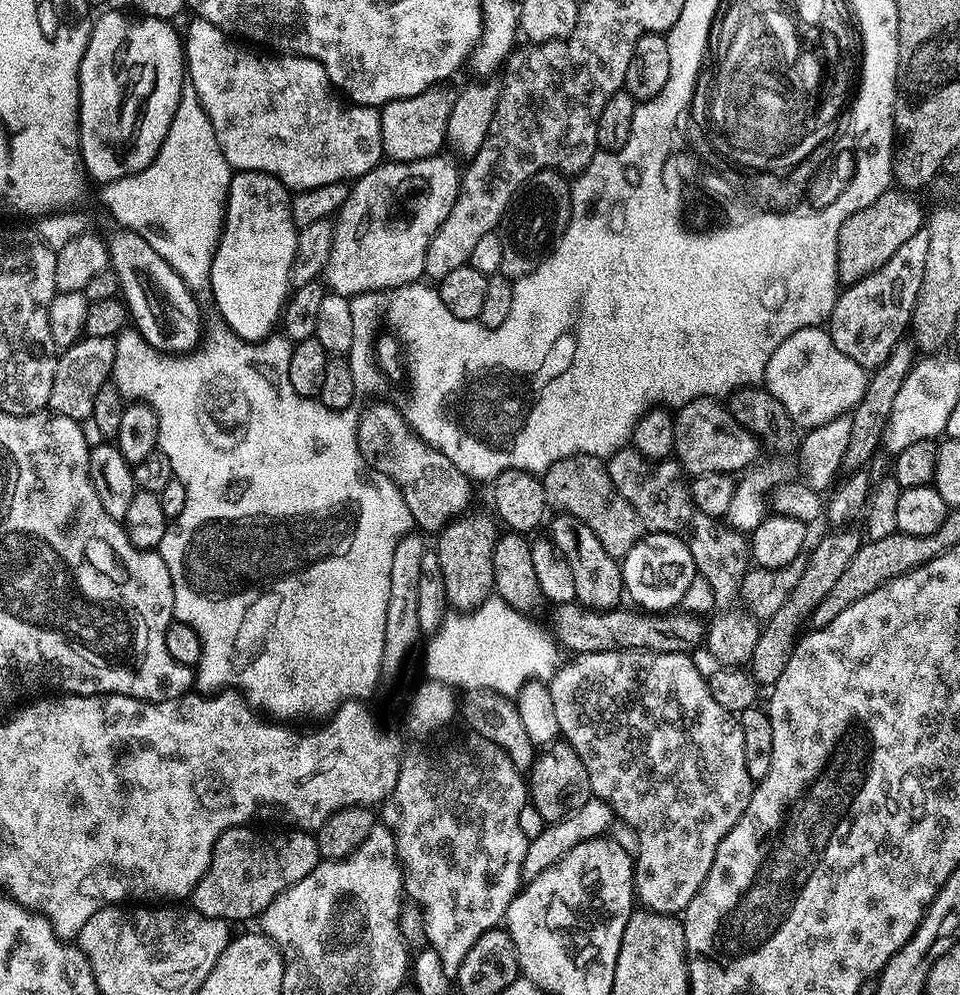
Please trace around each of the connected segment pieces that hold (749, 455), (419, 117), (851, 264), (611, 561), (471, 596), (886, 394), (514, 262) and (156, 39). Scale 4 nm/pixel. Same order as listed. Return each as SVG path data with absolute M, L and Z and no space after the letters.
M700 396L694 402L684 404L674 416L675 459L689 477L695 478L711 472L740 474L757 463L758 440L731 414L719 399Z
M448 86L428 88L422 94L410 98L398 98L379 109L382 126L382 146L384 156L392 162L424 160L427 156L437 155L440 147L445 147L448 138L450 110L454 99L453 89Z
M899 186L887 188L882 198L874 198L870 206L858 210L846 222L838 236L838 266L836 275L841 285L847 286L861 280L873 272L894 255L898 246L903 246L909 238L914 238L920 228L926 224L926 208L915 200L911 191Z
M563 514L553 517L553 520L551 517L547 521L546 536L570 566L570 574L574 574L575 603L597 610L615 609L619 605L616 603L619 602L620 596L622 600L625 595L624 574L617 559L606 554L606 550L602 550L602 542L598 542L594 530L590 530L586 522L578 522L578 518Z
M480 512L466 515L460 514L449 520L440 529L434 544L438 563L442 565L442 582L446 582L446 598L449 605L456 610L476 609L494 592L492 554L498 535L497 521L491 515L483 516Z
M908 338L900 340L894 346L894 350L890 350L886 362L882 362L882 366L871 369L866 390L850 413L852 425L850 426L850 446L846 446L844 459L845 473L861 471L865 467L864 463L875 454L876 447L878 449L881 447L888 419L894 410L894 398L898 398L898 390L902 390L902 382L906 382L906 374L910 374L912 365L918 359L917 345L910 340Z
M544 168L536 172L516 191L515 199L504 211L504 216L498 225L500 241L502 242L502 266L499 275L513 282L520 280L526 274L534 271L539 264L544 263L545 256L551 253L560 235L568 230L570 214L572 213L573 185L569 177L563 172L557 172L554 168Z
M120 10L107 11L102 13L100 17L95 17L92 33L86 46L86 54L80 63L80 159L83 171L85 173L88 171L97 180L97 185L100 186L113 184L116 180L132 176L135 172L141 172L156 157L166 134L170 130L170 122L174 118L174 110L178 108L180 94L186 86L186 61L182 40L178 32L176 36L175 30L170 28L172 26L167 21L156 20L153 16L137 18L135 15L125 14Z

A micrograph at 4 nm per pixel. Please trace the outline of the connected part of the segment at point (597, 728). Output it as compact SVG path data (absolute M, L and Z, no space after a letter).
M613 650L610 652L582 652L571 657L572 661L561 663L560 668L554 674L551 681L547 683L550 692L550 699L554 702L555 717L558 718L558 726L560 727L560 736L563 743L569 744L574 750L574 754L578 754L578 758L582 758L582 766L586 766L586 774L590 778L590 786L595 799L606 802L611 806L613 813L623 823L630 825L638 834L638 854L634 858L634 896L637 901L640 900L645 909L649 912L662 912L665 914L683 913L684 907L690 902L690 898L694 898L694 894L698 894L698 890L702 886L702 882L706 882L706 874L710 874L710 866L714 862L714 854L718 850L718 846L722 842L722 838L726 838L726 834L730 834L730 830L738 822L738 818L742 818L742 814L746 810L746 806L752 797L754 782L748 774L746 774L746 753L744 753L744 743L742 743L742 730L740 729L740 721L735 715L726 710L722 710L722 706L718 706L718 702L714 702L714 694L710 694L710 686L706 679L705 673L700 673L700 668L691 660L688 652L649 652L647 650Z

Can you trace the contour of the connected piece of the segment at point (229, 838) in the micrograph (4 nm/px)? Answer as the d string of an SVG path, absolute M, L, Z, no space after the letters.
M241 826L223 832L214 842L208 869L192 888L190 904L194 911L206 918L218 918L229 922L248 920L251 916L256 918L268 909L270 902L274 902L278 894L294 886L294 882L302 882L302 878L306 878L306 874L310 874L310 870L314 870L314 866L321 863L318 842L311 832L287 831L267 836L264 832L255 832L252 826Z

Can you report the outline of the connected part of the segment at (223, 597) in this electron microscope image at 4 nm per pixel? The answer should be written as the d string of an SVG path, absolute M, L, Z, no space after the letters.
M125 330L115 337L116 341L116 357L114 358L114 366L112 367L111 381L116 385L124 398L136 400L141 398L145 403L152 406L152 409L158 414L158 450L162 454L166 454L166 458L170 458L170 470L173 477L182 482L182 486L186 486L186 506L182 510L182 514L174 522L174 526L169 527L168 533L162 538L158 549L162 562L166 562L166 570L170 570L170 582L174 586L174 610L173 617L182 622L186 622L186 626L194 626L194 630L198 630L198 638L202 642L202 654L200 663L194 672L194 684L201 693L208 694L213 690L220 690L224 687L234 688L244 693L248 702L253 707L259 708L261 711L270 713L269 715L278 718L288 718L284 716L304 716L308 714L322 714L321 716L331 714L344 703L346 698L356 698L356 684L370 684L368 680L368 668L372 668L364 658L360 658L360 644L364 642L364 620L372 620L372 618L380 618L380 596L388 596L388 571L390 570L390 558L392 551L401 536L409 531L413 525L413 518L408 512L406 502L402 498L402 494L395 490L389 492L340 492L344 488L344 484L348 484L356 476L356 471L362 468L360 459L360 451L356 449L356 416L351 411L333 412L331 408L327 408L325 404L320 403L316 398L305 398L299 396L294 390L294 386L290 386L290 374L288 367L290 366L290 354L293 345L289 343L283 335L273 334L263 342L253 342L251 340L242 340L235 332L231 330L223 330L224 332L207 333L206 339L199 347L189 354L165 354L159 352L156 348L152 348L148 343L140 337L139 332L135 330Z

